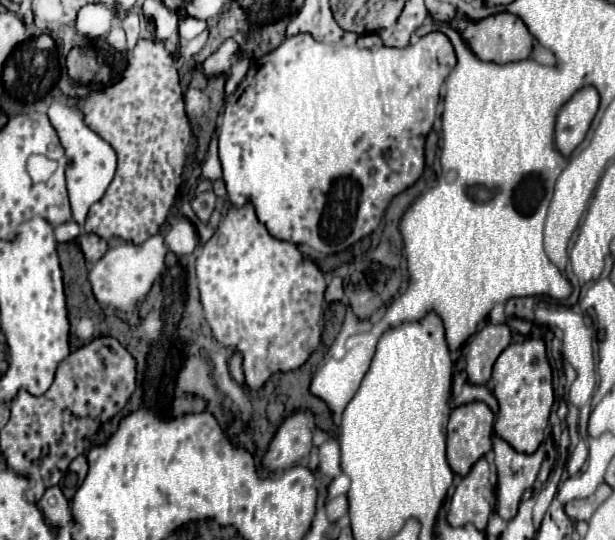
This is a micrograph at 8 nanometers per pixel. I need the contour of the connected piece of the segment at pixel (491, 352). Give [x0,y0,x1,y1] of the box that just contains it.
[462,323,510,385]

